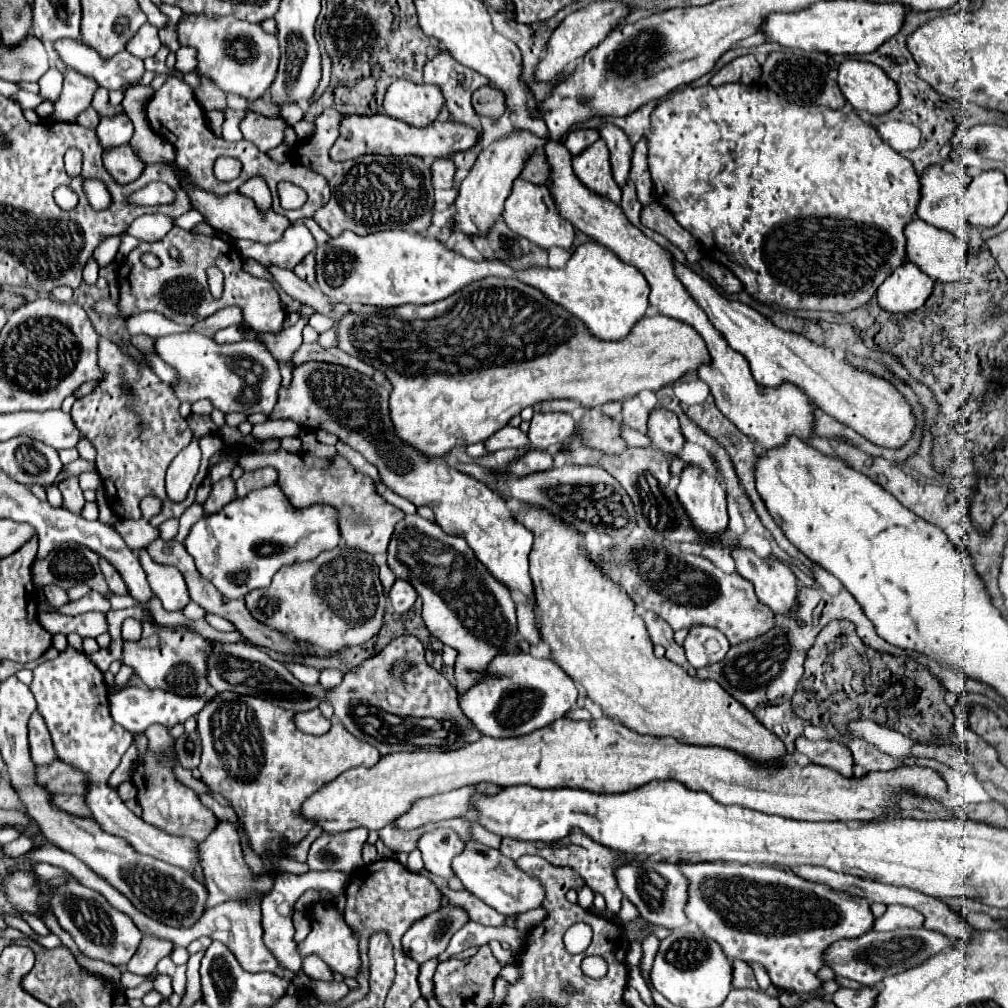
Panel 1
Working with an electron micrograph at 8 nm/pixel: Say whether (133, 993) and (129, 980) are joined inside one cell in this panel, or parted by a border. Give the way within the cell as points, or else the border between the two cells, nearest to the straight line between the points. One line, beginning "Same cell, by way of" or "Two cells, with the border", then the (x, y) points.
Two cells, with the border (124, 989), (135, 988), (138, 985), (140, 985), (140, 983), (144, 983), (146, 979), (154, 980)

